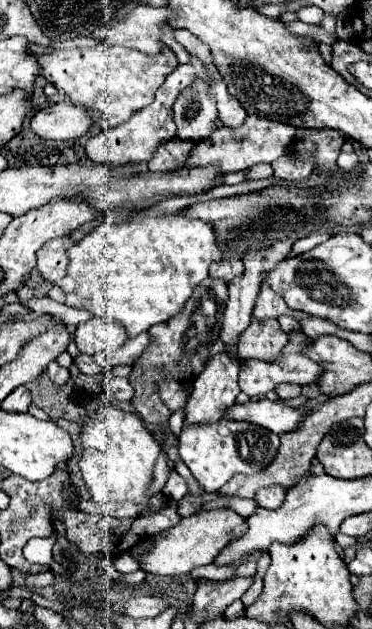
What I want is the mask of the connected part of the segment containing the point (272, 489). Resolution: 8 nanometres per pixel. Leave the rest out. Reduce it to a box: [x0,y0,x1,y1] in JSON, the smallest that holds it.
[255,485,285,509]

